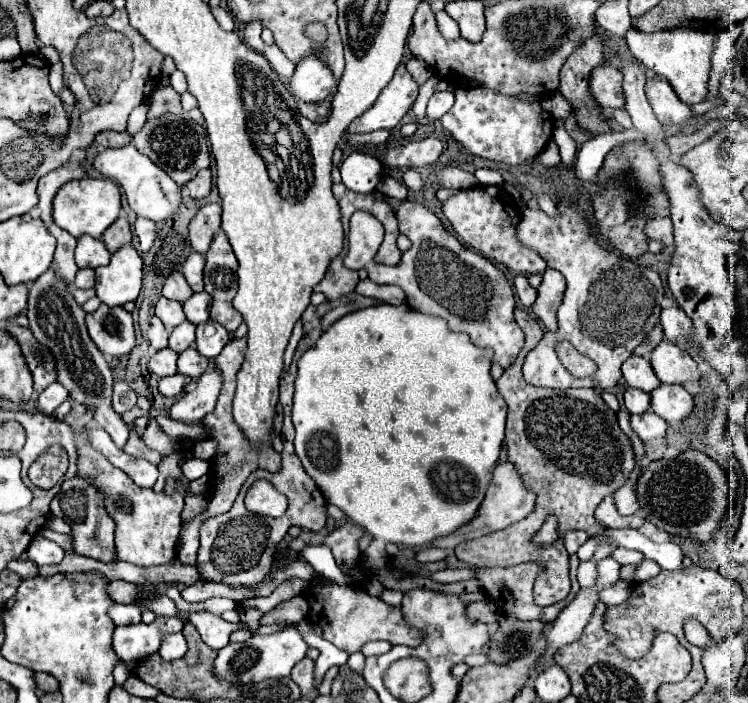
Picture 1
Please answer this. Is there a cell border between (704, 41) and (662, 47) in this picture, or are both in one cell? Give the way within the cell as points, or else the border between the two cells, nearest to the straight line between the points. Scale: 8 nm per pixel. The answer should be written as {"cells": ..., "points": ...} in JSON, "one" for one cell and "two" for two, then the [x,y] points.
{"cells":"one","points":[[681,48]]}

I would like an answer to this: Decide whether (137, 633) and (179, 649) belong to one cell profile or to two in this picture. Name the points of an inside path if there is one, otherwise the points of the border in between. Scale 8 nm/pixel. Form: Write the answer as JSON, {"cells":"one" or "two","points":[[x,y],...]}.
{"cells":"two","points":[[158,653],[160,651],[162,642],[164,641],[164,638],[166,636],[170,634],[183,633]]}

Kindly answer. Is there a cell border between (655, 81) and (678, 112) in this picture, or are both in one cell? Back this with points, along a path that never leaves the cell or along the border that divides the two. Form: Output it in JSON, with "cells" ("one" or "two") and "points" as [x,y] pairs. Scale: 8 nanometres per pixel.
{"cells":"one","points":[[662,97]]}

